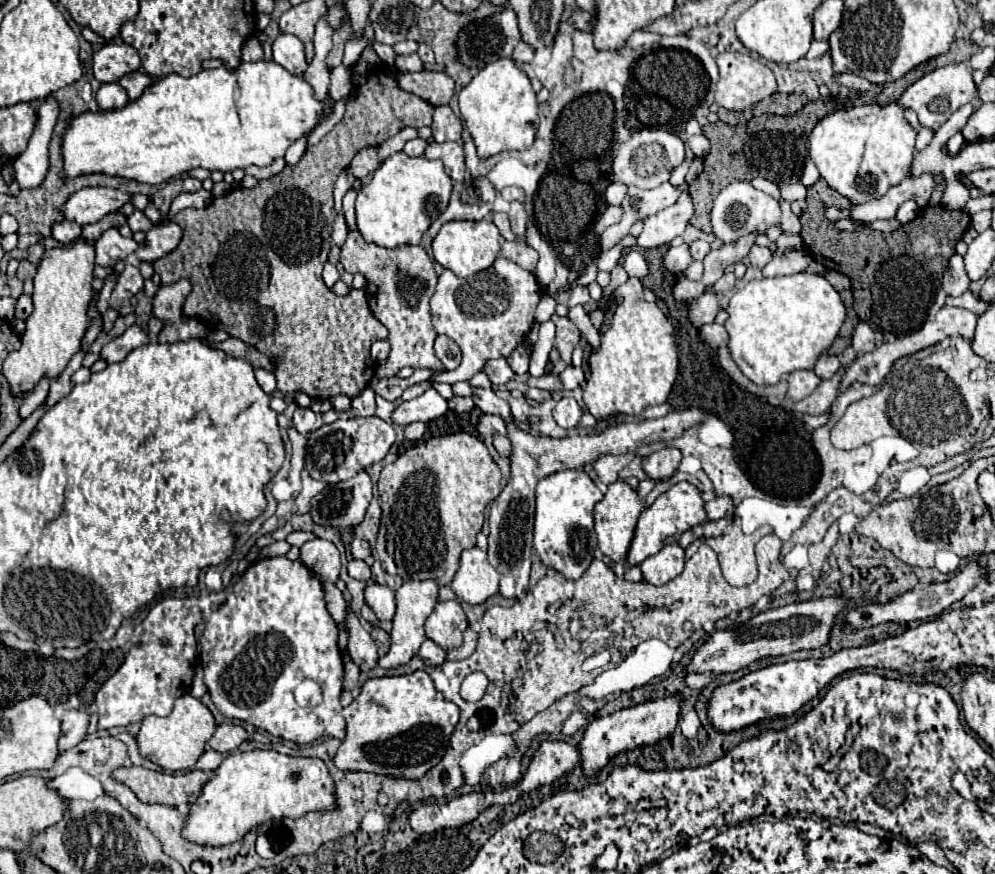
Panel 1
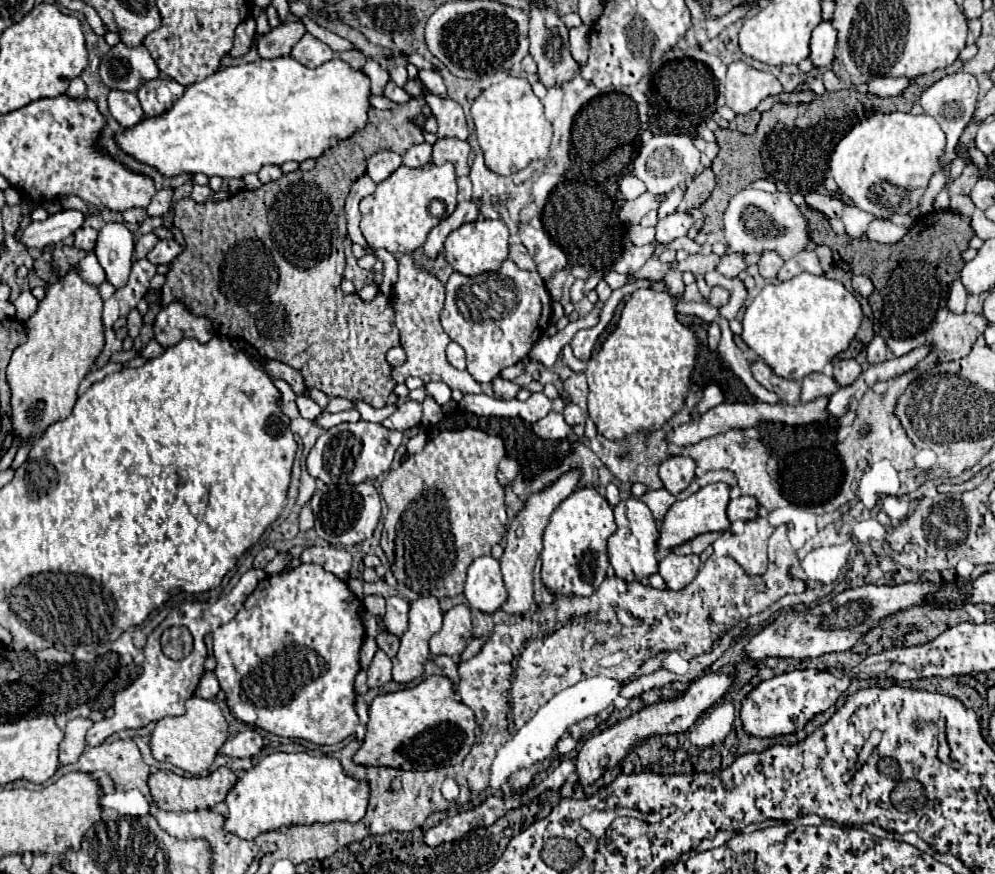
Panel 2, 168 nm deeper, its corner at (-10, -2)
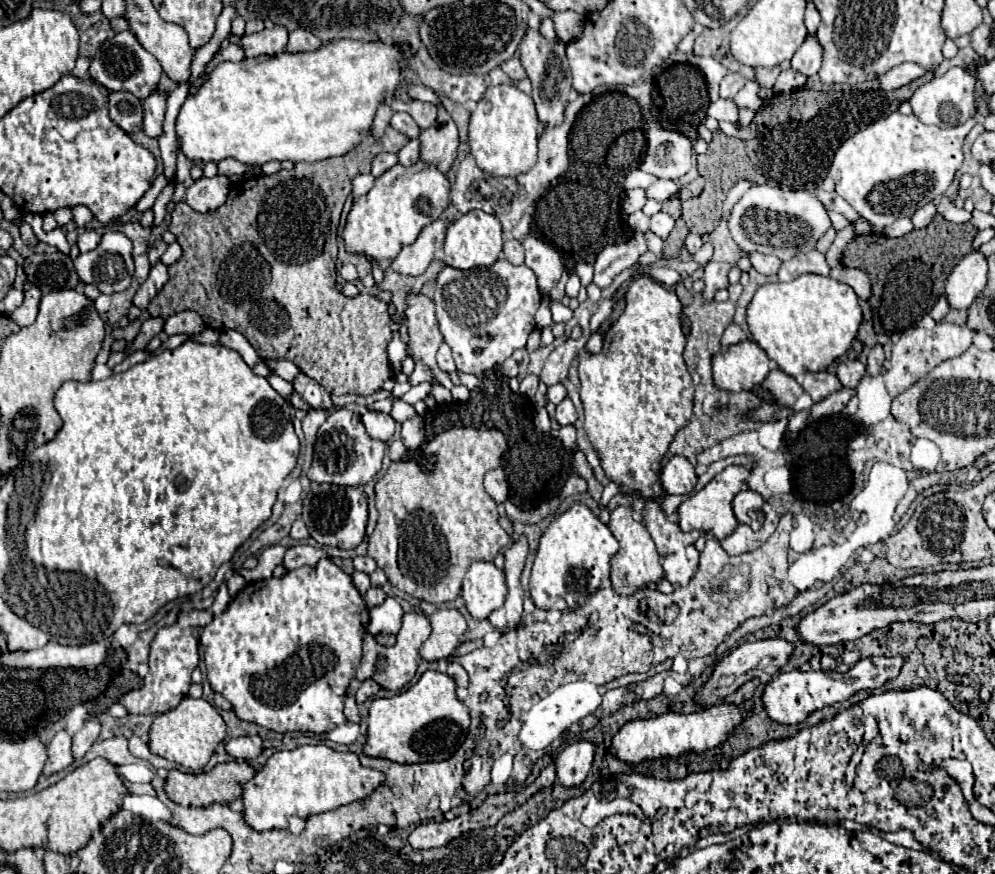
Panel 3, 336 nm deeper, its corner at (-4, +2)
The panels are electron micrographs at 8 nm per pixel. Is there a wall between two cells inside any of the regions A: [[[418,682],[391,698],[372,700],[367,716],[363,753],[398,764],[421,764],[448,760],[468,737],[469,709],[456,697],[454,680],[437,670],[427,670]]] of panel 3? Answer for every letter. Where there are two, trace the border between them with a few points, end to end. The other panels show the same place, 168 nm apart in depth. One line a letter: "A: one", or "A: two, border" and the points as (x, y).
A: one

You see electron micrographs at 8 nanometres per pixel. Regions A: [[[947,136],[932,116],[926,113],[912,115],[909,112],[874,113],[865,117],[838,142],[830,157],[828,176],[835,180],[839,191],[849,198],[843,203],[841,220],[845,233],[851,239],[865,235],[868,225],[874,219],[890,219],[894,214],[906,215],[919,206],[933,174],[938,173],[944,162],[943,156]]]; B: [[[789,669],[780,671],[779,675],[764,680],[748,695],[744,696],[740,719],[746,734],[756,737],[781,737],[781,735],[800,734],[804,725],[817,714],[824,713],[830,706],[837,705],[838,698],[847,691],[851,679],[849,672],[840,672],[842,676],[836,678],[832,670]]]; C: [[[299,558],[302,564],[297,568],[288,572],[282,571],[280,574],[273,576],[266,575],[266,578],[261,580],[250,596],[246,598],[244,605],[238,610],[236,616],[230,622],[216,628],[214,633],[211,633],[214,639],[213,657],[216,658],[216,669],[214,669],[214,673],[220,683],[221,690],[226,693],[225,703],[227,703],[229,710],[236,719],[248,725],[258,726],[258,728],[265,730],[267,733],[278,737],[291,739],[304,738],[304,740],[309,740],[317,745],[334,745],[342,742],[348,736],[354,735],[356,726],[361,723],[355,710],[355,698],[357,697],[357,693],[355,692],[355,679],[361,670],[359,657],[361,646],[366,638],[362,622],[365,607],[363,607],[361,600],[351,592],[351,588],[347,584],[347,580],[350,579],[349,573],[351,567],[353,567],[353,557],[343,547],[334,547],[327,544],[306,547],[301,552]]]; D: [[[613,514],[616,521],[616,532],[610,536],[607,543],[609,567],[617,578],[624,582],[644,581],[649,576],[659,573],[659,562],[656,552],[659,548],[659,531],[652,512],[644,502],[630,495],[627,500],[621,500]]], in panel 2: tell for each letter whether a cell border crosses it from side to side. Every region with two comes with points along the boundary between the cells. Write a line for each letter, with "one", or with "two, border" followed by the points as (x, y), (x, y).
A: two, border (849, 202), (859, 209), (868, 211), (875, 218)
B: one
C: two, border (302, 563), (318, 563), (346, 581)
D: one

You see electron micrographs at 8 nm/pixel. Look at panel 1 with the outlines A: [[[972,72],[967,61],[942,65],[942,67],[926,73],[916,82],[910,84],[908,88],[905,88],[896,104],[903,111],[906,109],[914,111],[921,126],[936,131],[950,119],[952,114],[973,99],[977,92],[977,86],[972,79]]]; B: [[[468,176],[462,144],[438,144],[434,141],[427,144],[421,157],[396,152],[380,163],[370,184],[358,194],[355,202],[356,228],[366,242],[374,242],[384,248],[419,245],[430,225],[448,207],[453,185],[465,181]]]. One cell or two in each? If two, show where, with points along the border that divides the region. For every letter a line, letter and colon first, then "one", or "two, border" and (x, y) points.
A: one
B: two, border (424, 157), (429, 159), (437, 158), (442, 163), (445, 173), (454, 183)

